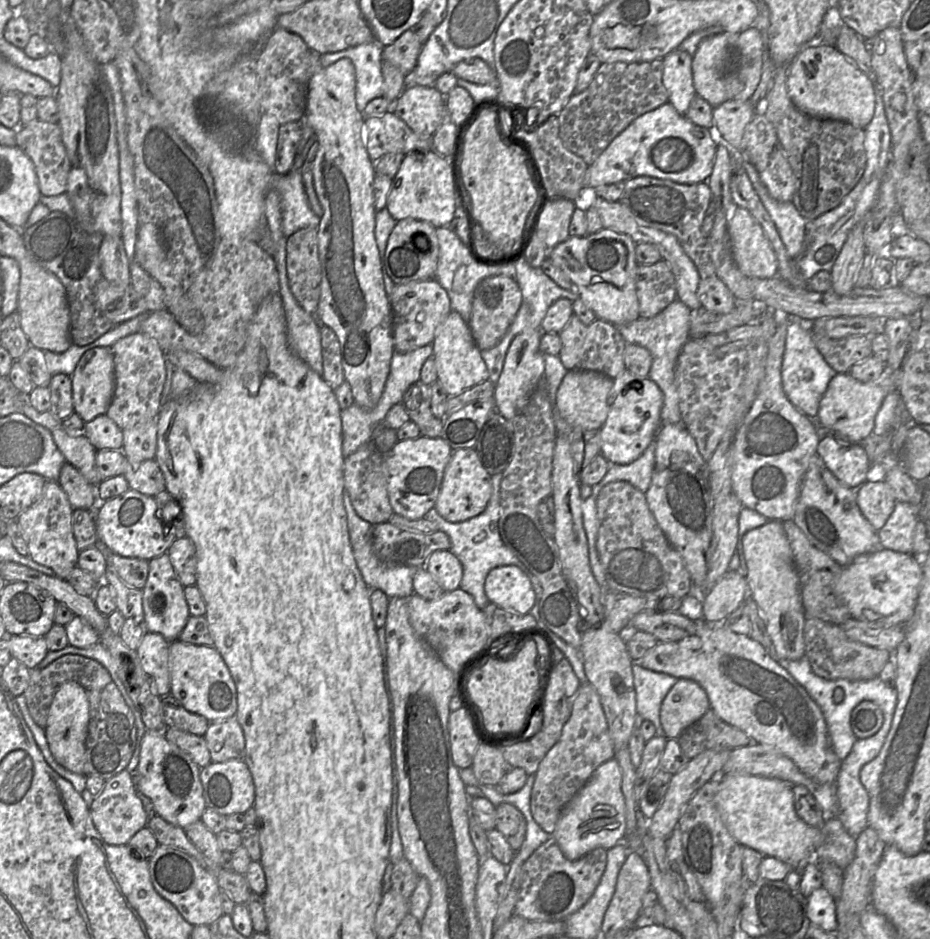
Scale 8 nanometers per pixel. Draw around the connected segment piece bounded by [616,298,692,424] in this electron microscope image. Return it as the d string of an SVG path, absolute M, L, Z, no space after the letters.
M676 298L662 312L652 318L638 318L635 321L616 326L627 343L648 349L652 356L648 378L655 382L663 393L661 424L682 423L674 370L683 346L690 339L691 311L685 303Z

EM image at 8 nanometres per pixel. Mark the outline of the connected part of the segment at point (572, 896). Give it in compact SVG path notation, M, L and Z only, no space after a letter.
M550 837L537 848L522 865L521 885L515 903L514 914L529 921L563 921L578 911L593 895L604 873L607 863L607 850L596 848L581 858L570 861L560 850L554 837Z

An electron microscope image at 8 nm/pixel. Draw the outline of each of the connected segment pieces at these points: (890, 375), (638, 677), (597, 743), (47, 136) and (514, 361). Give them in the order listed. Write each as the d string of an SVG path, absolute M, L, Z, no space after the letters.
M888 370L882 378L871 382L860 382L849 373L837 373L829 382L823 395L818 414L817 424L822 428L852 443L861 443L873 433L876 415L885 399L892 391L899 391L899 370Z
M635 663L632 666L632 672L638 719L652 722L656 735L664 737L665 733L660 722L660 708L665 696L678 679Z
M581 684L574 699L571 715L557 743L541 761L531 791L530 809L535 822L548 834L553 834L564 806L586 784L595 770L615 757L606 717L600 697L590 684Z
M35 120L27 125L20 125L16 129L16 142L35 166L41 194L43 196L56 196L66 193L71 162L62 141L59 124Z
M526 329L512 340L500 378L495 385L496 410L506 420L513 419L527 404L544 375L544 358L540 351L541 329Z

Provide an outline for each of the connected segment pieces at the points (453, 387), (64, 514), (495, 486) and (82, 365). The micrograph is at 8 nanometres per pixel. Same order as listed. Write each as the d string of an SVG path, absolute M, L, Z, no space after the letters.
M451 310L446 319L437 326L431 345L437 381L449 397L460 395L489 378L488 369L472 337L468 323L458 312Z
M47 480L41 496L16 519L20 530L27 543L29 557L48 568L51 568L55 576L66 579L71 571L78 565L79 550L73 533L72 514L74 508L71 506L66 493L57 481Z
M502 473L491 476L492 494L486 509L480 515L463 522L452 523L443 519L433 507L425 514L424 518L434 522L438 526L439 531L444 532L449 537L449 550L460 561L463 569L460 588L472 596L479 609L483 610L489 603L484 591L484 583L490 570L499 566L509 565L518 567L530 580L535 592L535 602L531 610L536 610L538 601L541 600L540 598L542 597L541 585L528 568L504 545L499 534L500 484L502 478Z
M111 347L86 351L71 375L71 381L74 412L84 422L105 414L115 390L115 364Z

